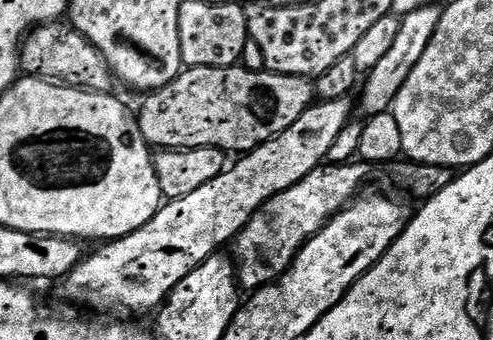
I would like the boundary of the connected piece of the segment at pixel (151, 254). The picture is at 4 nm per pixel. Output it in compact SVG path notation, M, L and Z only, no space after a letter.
M350 96L341 99L329 99L328 101L316 100L290 127L285 127L281 135L270 137L265 143L261 143L255 149L242 154L239 162L232 164L223 170L217 179L205 183L205 187L185 195L185 199L173 199L159 206L157 215L145 223L137 231L133 231L124 237L118 237L115 241L100 244L96 253L88 252L80 261L72 273L68 273L62 282L63 289L71 301L79 305L92 305L95 309L128 309L131 313L147 313L158 310L167 297L198 265L204 263L220 252L222 245L230 246L235 237L251 221L251 216L259 210L273 195L281 195L281 191L289 191L309 171L313 171L318 165L327 161L329 150L341 131L353 119L351 113L353 101Z

